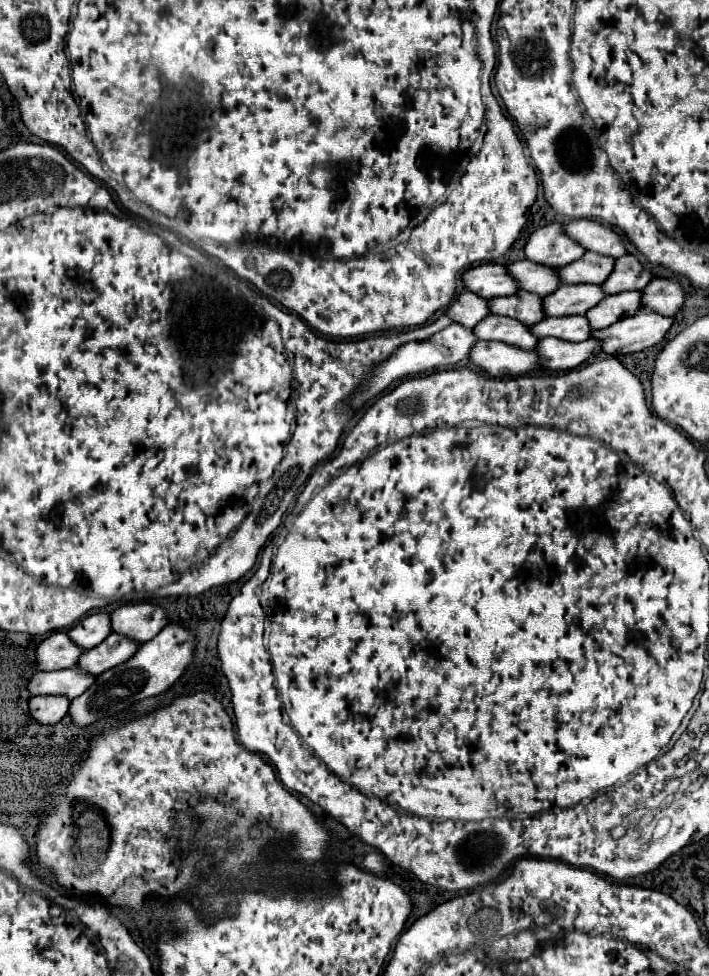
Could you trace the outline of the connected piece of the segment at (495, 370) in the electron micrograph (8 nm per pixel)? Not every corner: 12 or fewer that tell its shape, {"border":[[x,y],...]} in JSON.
{"border":[[478,341],[468,359],[492,377],[538,369],[536,351]]}

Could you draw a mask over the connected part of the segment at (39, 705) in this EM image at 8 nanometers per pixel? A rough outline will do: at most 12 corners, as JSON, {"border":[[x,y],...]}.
{"border":[[40,695],[28,703],[40,725],[58,723],[70,701],[62,695]]}

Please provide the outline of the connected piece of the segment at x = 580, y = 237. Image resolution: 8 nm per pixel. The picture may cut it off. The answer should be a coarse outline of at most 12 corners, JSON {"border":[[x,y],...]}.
{"border":[[592,219],[562,229],[586,251],[612,259],[626,255],[620,237]]}

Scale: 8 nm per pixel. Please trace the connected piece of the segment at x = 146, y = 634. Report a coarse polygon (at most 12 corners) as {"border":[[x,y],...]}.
{"border":[[152,603],[110,613],[110,627],[136,643],[154,639],[168,623]]}

